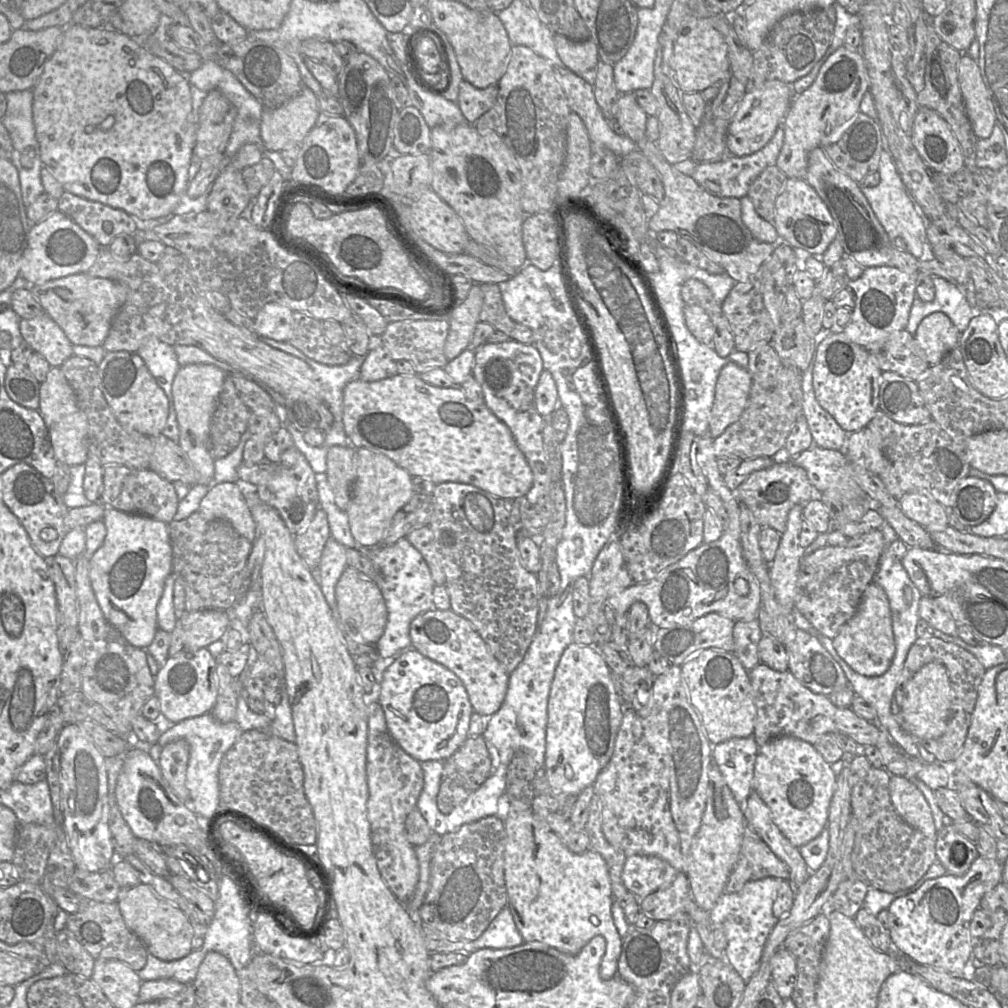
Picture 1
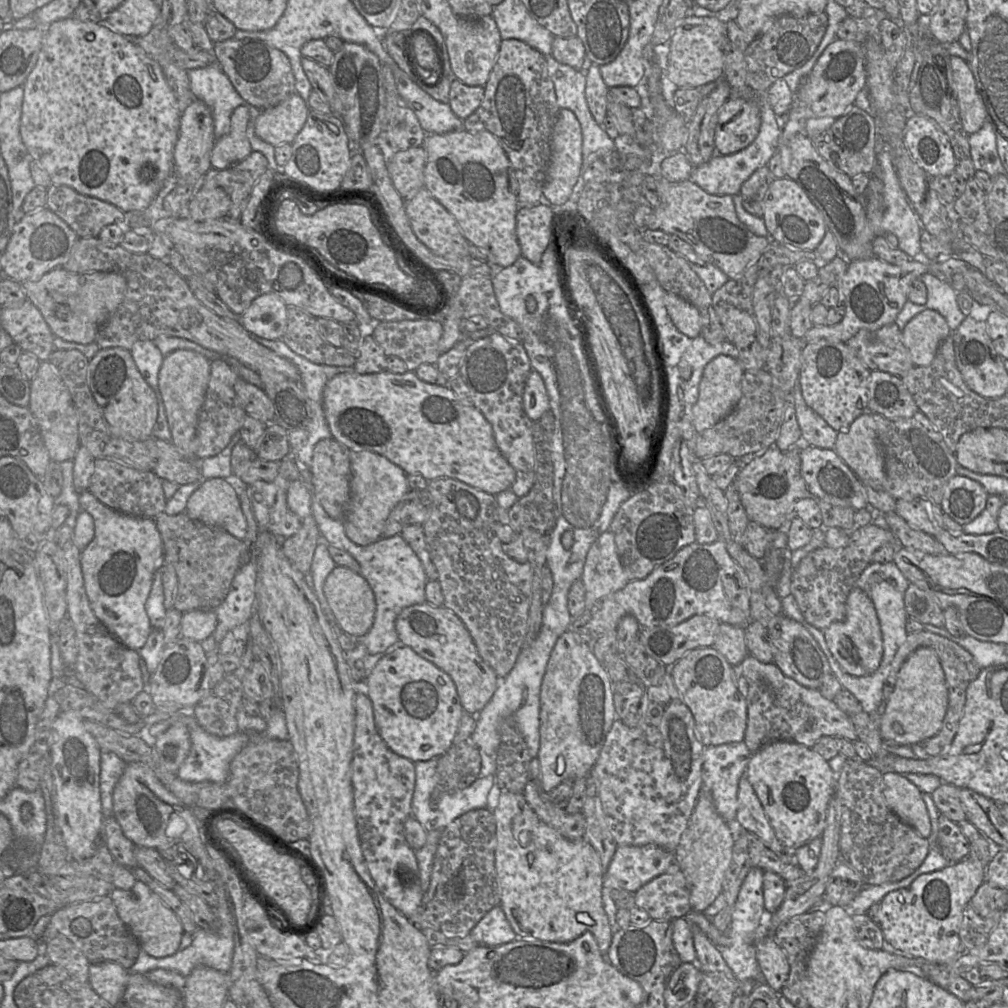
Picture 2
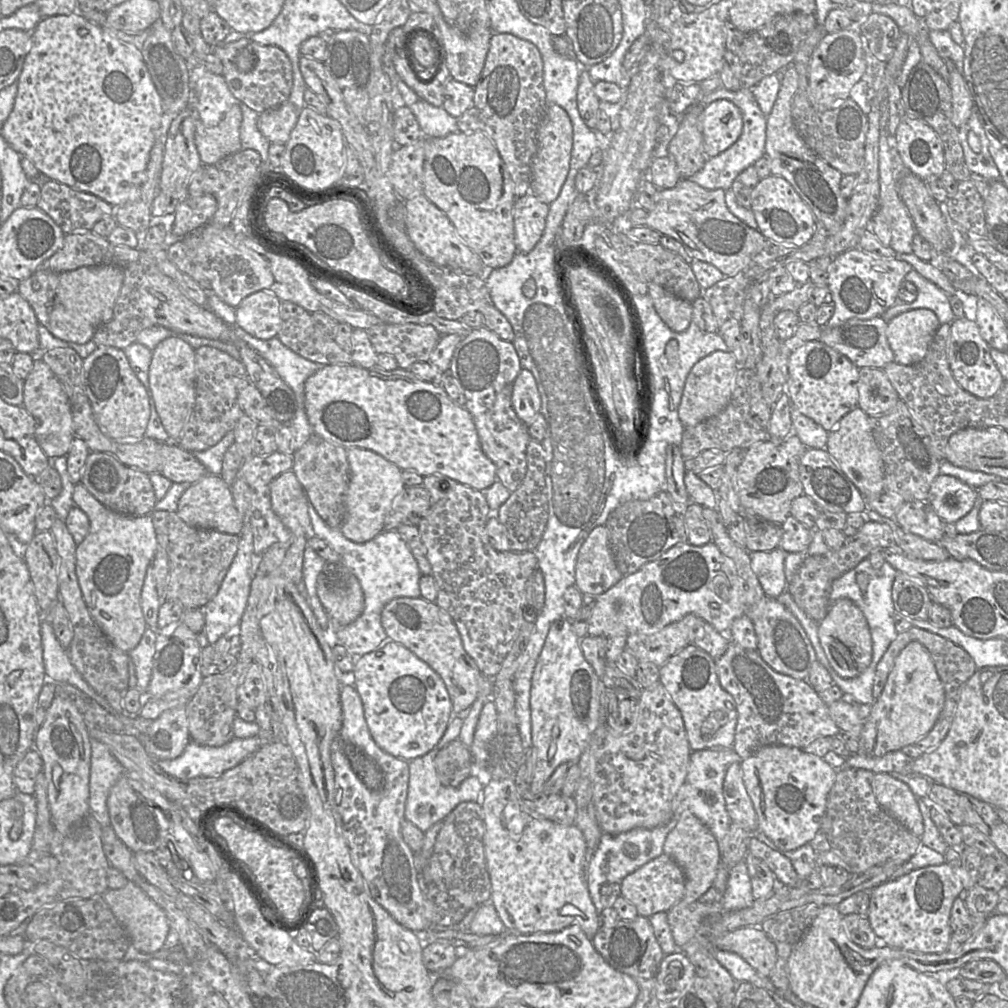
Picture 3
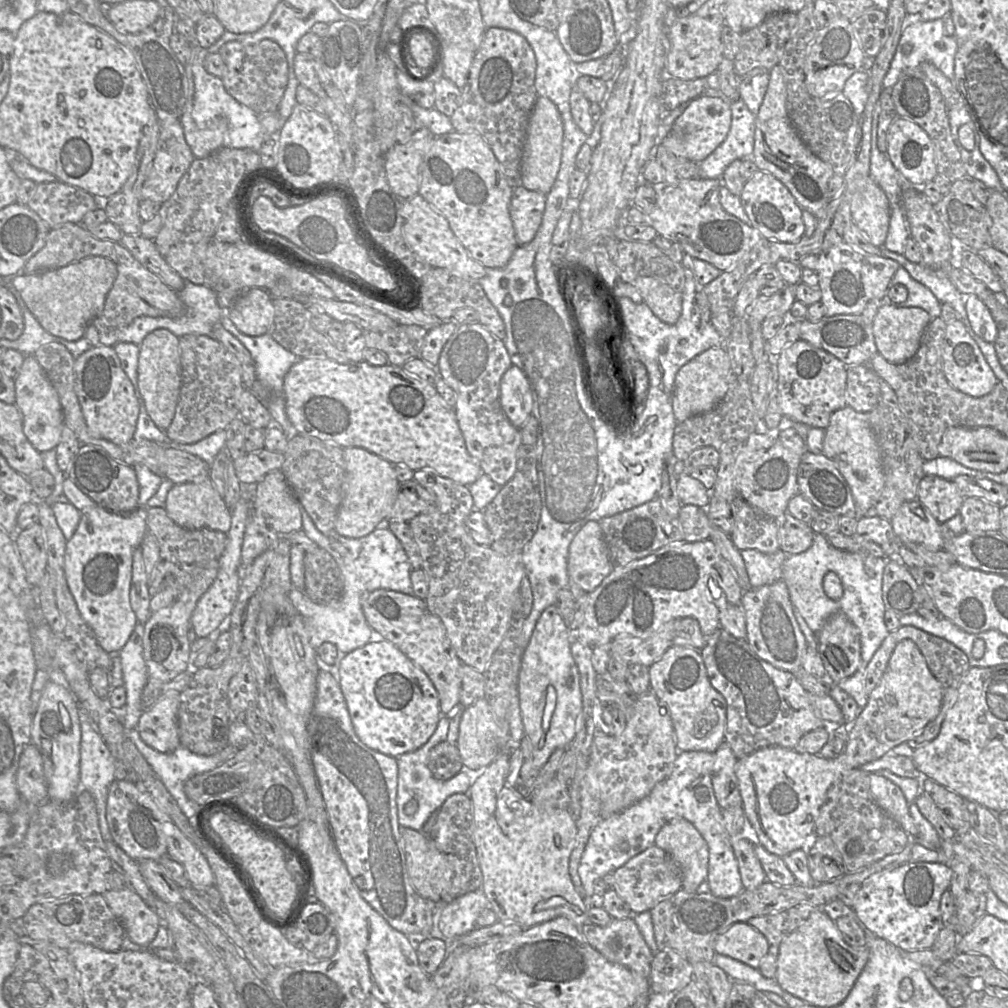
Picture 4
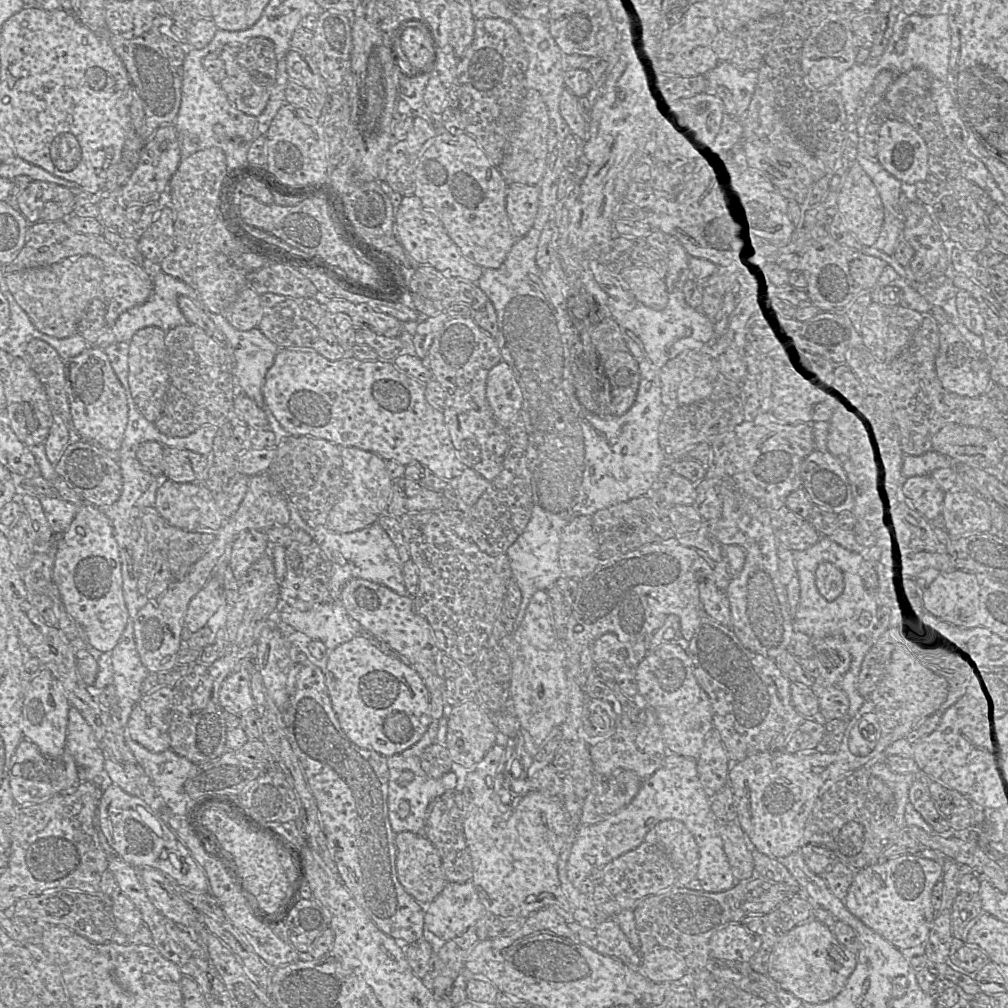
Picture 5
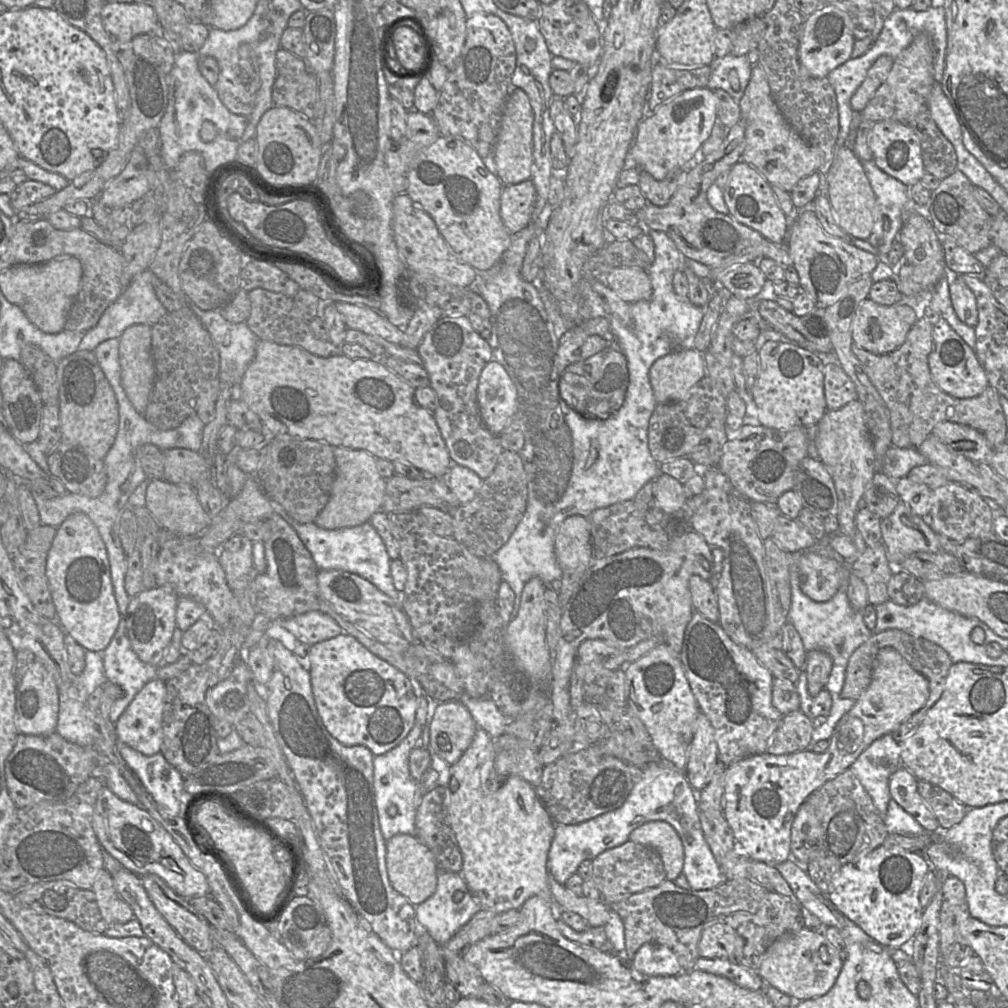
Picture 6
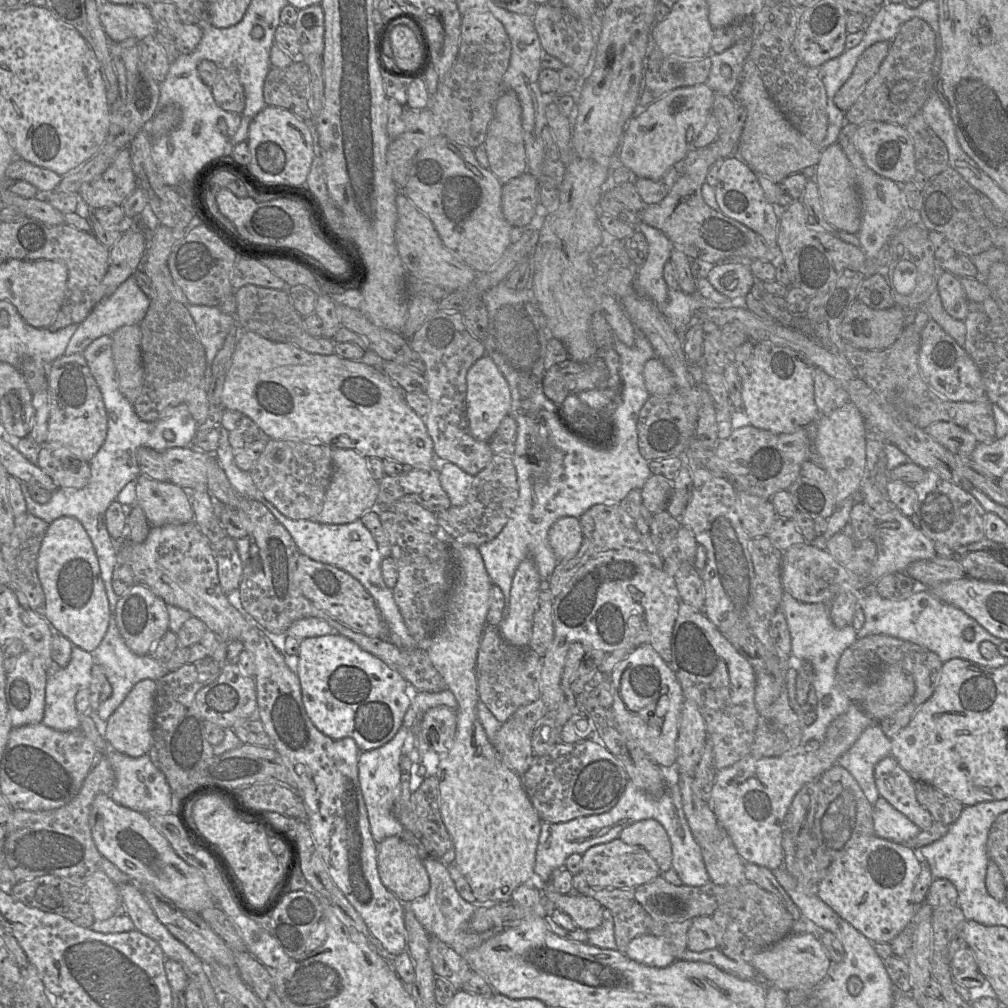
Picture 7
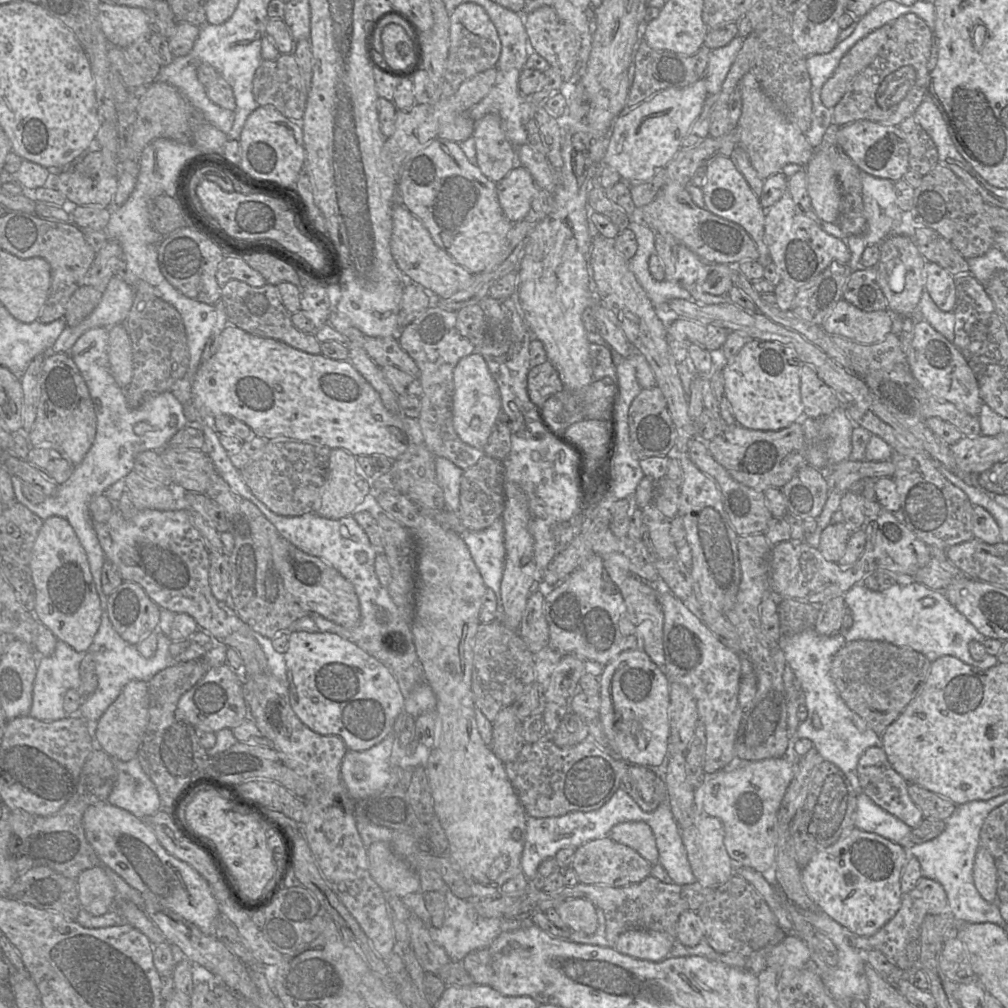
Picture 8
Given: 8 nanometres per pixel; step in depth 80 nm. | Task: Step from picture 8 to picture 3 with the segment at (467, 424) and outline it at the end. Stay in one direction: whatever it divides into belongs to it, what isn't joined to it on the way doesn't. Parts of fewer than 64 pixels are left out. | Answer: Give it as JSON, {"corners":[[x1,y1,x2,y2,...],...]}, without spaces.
{"corners":[[521,369,513,383,511,403,516,415,527,427,540,413,540,394,532,373,526,369]]}

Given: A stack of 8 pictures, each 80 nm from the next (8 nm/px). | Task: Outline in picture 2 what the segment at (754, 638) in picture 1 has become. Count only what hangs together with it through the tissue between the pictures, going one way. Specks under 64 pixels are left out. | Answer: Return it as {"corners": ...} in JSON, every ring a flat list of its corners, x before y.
{"corners":[[721,623,713,648,720,652,731,665,741,663,749,655,744,627]]}

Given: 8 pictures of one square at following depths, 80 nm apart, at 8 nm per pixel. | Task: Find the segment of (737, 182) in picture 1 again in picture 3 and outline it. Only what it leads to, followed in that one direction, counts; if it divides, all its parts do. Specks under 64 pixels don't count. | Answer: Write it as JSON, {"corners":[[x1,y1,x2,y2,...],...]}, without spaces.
{"corners":[[723,87,709,93,702,94,696,105,708,105,715,100,728,100,734,103,742,113,743,130,739,139,727,150,708,158,701,170,691,178,693,182,707,190,730,190,735,178,746,168,765,156,767,116,760,109,751,89,743,88,738,91,727,90]]}

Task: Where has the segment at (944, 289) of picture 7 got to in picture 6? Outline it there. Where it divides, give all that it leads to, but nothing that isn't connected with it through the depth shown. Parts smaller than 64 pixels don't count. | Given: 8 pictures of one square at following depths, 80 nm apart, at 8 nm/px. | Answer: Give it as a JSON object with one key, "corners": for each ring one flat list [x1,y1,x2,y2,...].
{"corners":[[947,270,946,278,949,278,949,292,953,308,963,323,975,328,978,323,976,298,966,285,956,280,956,276]]}

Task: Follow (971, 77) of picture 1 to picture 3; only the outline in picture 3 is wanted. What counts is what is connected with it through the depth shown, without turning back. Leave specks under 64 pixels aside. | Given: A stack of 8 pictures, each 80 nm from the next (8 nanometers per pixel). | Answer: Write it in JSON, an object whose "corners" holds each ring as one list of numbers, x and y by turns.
{"corners":[[945,60,950,73,949,85,952,94,952,123,961,127,970,118,974,103,962,73,951,60]]}

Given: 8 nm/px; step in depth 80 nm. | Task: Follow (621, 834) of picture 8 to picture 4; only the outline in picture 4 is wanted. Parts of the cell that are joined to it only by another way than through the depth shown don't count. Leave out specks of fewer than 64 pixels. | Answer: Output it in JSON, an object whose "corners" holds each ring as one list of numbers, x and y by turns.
{"corners":[[683,818,670,820,657,833,654,846,671,855,681,868,682,889,696,893,707,879,709,851,694,825]]}

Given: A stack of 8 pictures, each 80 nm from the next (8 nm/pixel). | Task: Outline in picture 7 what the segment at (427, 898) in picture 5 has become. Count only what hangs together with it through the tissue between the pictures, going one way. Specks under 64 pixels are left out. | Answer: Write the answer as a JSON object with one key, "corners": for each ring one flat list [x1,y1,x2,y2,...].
{"corners":[[400,836,377,843,378,874,383,885,403,903,425,896,430,878,424,866,423,851]]}

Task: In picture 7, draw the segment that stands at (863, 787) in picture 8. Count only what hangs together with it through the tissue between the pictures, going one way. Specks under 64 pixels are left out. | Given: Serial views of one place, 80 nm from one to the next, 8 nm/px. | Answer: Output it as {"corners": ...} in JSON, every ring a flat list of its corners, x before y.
{"corners":[[892,756,877,763,874,777,881,798,909,818,921,831,931,827,934,820,917,801,915,781]]}

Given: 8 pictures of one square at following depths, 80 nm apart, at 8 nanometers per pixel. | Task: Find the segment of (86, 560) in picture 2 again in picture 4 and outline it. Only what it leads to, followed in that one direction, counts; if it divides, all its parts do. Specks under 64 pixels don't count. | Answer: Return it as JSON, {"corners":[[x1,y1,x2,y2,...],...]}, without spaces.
{"corners":[[71,480,63,481,63,495,81,513,81,519,73,536,67,540,64,572,77,608,92,629,99,645,109,654,117,654,128,641,138,620,130,604,130,588,134,550,139,547,148,532,147,508,139,507,129,514,109,511,84,494]]}

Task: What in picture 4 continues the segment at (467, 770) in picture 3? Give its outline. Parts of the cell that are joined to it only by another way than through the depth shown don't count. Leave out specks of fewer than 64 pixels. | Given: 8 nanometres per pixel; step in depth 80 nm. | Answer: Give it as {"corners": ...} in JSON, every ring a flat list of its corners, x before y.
{"corners":[[444,741,430,750,427,766,435,779,445,781,460,773,464,764,456,744]]}

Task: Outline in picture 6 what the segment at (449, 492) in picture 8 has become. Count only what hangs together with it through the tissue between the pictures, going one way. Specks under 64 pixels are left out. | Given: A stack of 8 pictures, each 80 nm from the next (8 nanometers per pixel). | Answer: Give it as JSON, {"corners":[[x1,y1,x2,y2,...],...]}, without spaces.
{"corners":[[452,464,442,479,460,504,473,500,483,483,475,472,458,464]]}

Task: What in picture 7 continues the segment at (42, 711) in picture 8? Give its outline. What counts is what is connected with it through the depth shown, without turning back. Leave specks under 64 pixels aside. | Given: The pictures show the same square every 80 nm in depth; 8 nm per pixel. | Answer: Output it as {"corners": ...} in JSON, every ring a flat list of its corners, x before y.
{"corners":[[74,646,66,667,55,662,48,665,48,679,45,687,45,710,42,723,52,729,69,731,80,727,80,715,75,706,75,696,81,689,89,687,94,665,92,653]]}

